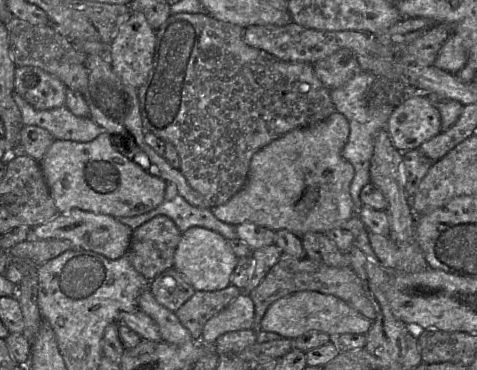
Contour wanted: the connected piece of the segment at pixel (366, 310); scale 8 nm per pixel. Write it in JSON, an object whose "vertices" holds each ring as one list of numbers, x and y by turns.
{"vertices":[[281,253,279,260,269,270,261,283,248,294,255,308,252,330,255,333,261,331,261,320,270,305,281,298,302,291,333,295,346,302,368,320,373,321,375,318,374,308,364,291,362,281,351,267,330,267,308,257,299,259]]}

